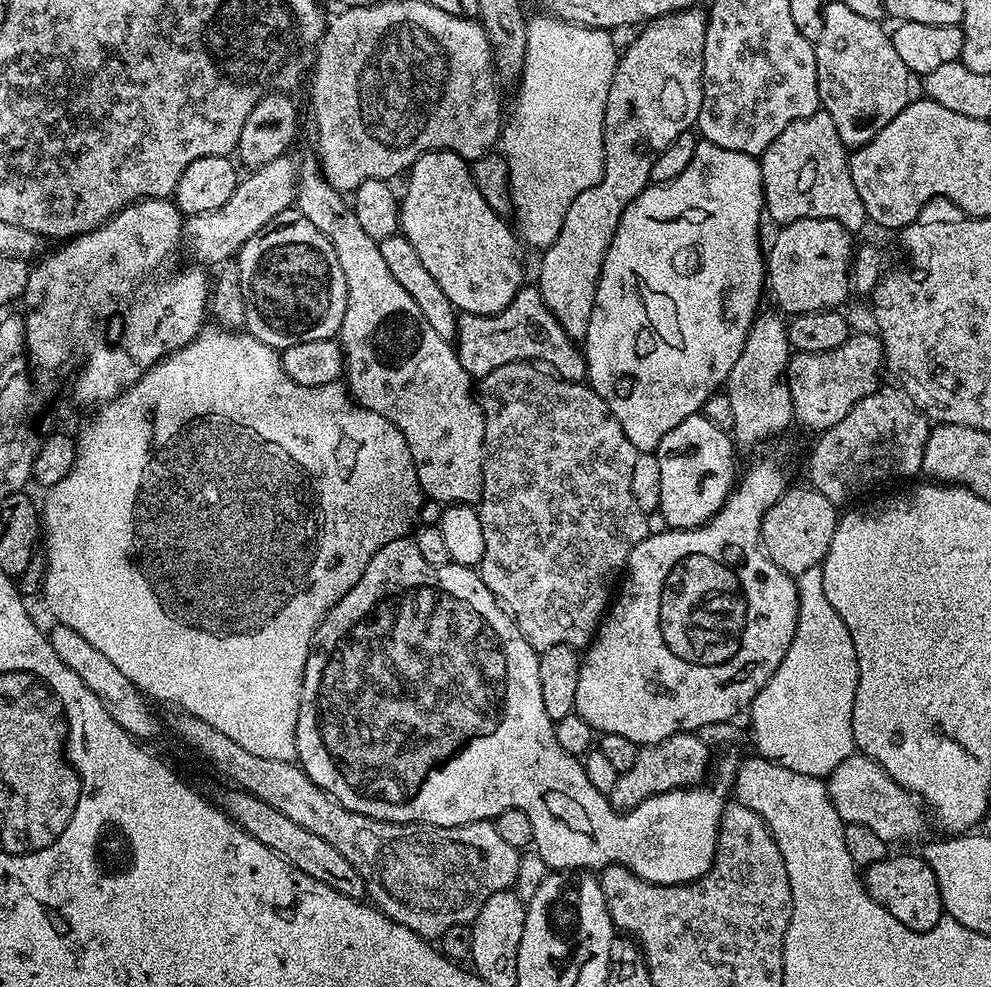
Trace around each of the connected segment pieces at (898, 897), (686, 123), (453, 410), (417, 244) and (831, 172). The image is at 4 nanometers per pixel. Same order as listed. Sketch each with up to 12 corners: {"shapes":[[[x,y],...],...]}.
{"shapes":[[[920,855],[867,868],[874,902],[915,932],[945,915],[938,878]],[[707,15],[649,20],[606,98],[604,176],[540,260],[583,341],[606,250],[658,154],[696,128]],[[315,155],[294,207],[346,278],[359,407],[400,431],[420,491],[475,505],[484,412]],[[427,152],[400,232],[460,312],[506,310],[526,284],[513,225],[469,161]],[[834,118],[790,122],[759,157],[767,219],[868,215]]]}

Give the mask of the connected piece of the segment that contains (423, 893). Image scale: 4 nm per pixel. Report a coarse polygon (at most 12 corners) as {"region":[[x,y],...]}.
{"region":[[181,711],[235,787],[326,838],[385,916],[435,941],[520,873],[495,823],[354,814],[299,763]]}

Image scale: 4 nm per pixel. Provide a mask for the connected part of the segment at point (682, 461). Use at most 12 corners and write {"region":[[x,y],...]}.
{"region":[[702,414],[662,438],[660,512],[701,528],[737,479],[733,437]]}

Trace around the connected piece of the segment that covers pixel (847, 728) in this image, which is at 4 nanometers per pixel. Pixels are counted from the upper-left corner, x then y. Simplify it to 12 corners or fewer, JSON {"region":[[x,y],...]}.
{"region":[[822,567],[751,702],[759,755],[826,778],[857,751],[860,681]]}

